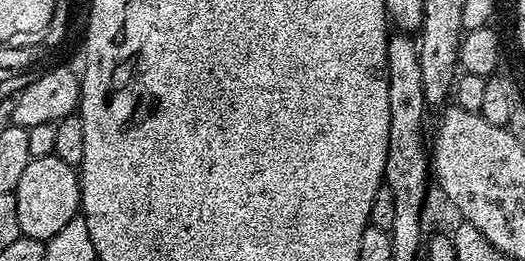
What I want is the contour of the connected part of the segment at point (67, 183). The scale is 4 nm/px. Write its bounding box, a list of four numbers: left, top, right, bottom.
[16,154,81,241]

